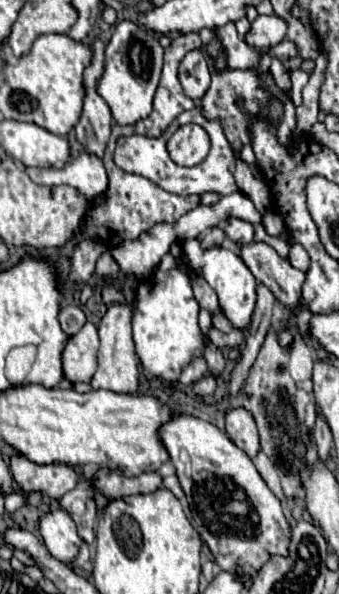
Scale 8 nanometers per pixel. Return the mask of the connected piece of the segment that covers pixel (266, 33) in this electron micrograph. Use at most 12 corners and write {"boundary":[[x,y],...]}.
{"boundary":[[258,16],[246,42],[258,50],[280,44],[288,24],[278,16]]}

